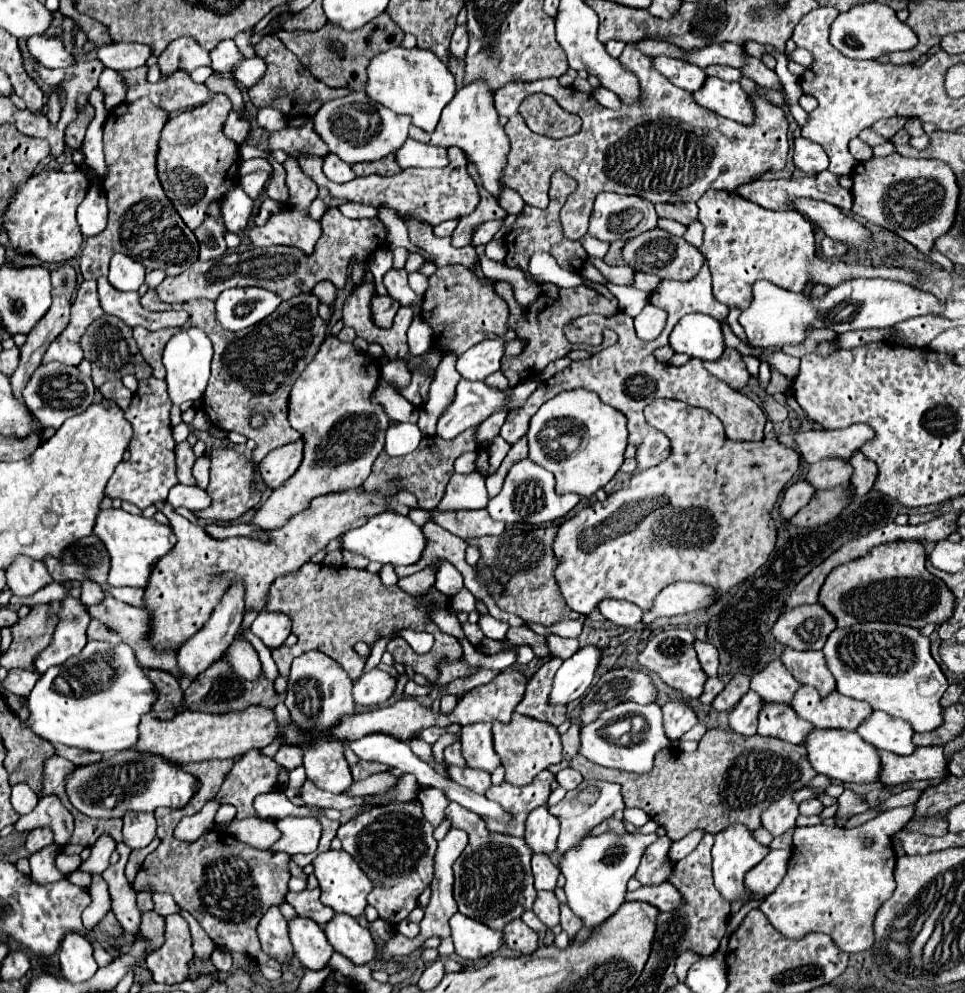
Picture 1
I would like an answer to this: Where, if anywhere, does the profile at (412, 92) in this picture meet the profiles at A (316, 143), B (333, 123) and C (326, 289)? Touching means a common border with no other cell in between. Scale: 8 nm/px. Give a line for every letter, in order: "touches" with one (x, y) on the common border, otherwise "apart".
A: apart
B: touches (388, 107)
C: apart

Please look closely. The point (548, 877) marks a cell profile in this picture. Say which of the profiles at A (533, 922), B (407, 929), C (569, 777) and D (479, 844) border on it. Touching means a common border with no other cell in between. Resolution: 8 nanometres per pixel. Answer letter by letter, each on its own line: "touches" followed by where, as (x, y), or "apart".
A: apart
B: apart
C: apart
D: touches (532, 872)

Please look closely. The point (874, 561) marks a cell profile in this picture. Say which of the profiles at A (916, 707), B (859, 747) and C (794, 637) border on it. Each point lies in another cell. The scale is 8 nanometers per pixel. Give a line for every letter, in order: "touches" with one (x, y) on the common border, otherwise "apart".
A: touches (881, 621)
B: apart
C: touches (829, 612)

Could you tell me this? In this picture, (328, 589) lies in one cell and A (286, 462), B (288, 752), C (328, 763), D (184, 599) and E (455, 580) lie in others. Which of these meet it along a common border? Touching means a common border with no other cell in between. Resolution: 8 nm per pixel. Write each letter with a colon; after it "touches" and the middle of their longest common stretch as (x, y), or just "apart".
A: apart
B: apart
C: touches (326, 655)
D: touches (269, 589)
E: touches (441, 591)

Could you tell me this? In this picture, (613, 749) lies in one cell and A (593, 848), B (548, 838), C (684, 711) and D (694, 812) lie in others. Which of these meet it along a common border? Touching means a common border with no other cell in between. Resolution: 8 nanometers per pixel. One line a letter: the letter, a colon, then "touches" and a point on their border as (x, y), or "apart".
A: apart
B: apart
C: touches (663, 725)
D: touches (621, 769)

